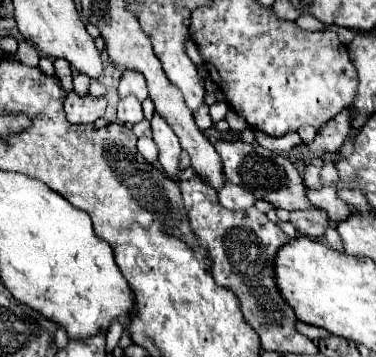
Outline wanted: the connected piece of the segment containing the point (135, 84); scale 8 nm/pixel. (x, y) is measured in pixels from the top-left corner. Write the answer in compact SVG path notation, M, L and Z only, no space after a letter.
M124 71L122 79L120 79L120 85L118 85L118 91L120 91L120 97L136 95L140 101L144 101L148 97L146 79L138 71Z

